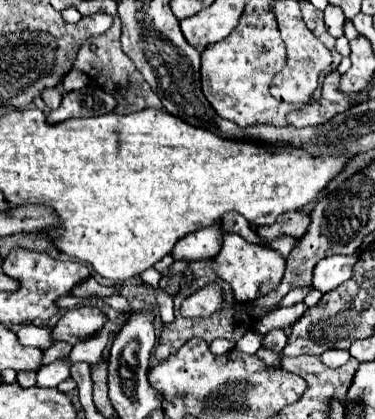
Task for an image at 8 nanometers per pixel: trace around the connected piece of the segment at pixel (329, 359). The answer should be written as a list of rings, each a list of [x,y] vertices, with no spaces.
[[[329,350],[329,352],[321,354],[321,362],[325,366],[343,366],[349,358],[351,358],[349,350]]]

